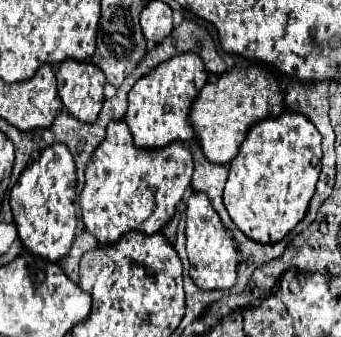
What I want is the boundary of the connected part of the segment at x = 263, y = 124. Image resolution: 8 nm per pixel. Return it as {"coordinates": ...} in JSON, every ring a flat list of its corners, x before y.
{"coordinates":[[285,111,279,119,263,119,255,123,247,139,243,141,239,155,231,161,229,179,225,183,223,203,229,211,231,221,253,241,277,243,281,241,307,213,309,201,315,193,315,185,321,171,321,135,309,119,299,113]]}

